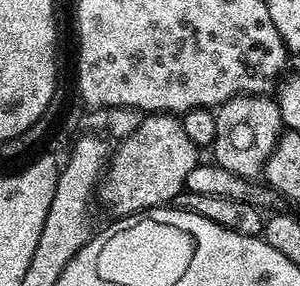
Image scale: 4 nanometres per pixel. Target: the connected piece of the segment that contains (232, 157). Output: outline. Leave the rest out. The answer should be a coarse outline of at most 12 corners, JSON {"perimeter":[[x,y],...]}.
{"perimeter":[[237,94],[216,110],[213,161],[254,180],[284,133],[277,101]]}

